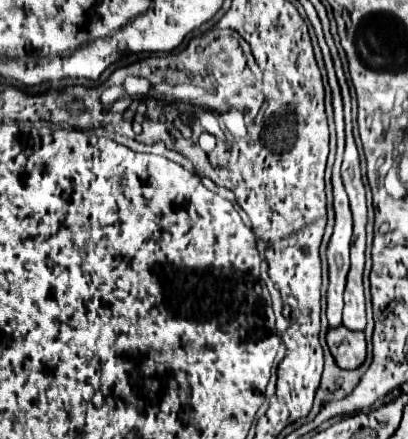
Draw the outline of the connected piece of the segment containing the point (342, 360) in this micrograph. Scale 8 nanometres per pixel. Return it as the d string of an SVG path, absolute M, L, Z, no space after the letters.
M339 325L339 329L327 331L327 345L341 369L355 369L365 361L365 335L363 333L357 333Z

